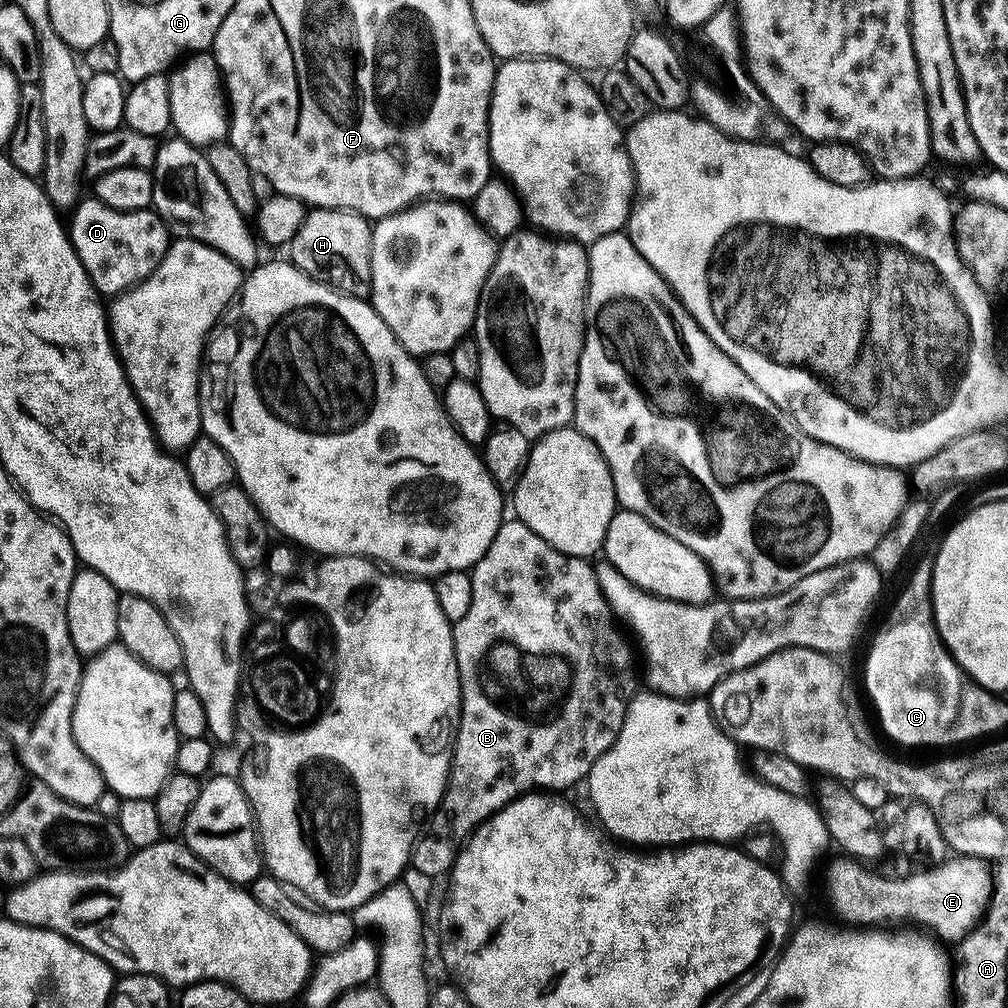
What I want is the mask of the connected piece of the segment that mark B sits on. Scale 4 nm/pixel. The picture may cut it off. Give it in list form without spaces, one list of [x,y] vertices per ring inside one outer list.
[[[508,518],[501,523],[498,534],[494,534],[494,542],[490,542],[486,554],[482,554],[482,558],[472,565],[470,575],[474,586],[474,594],[470,597],[470,610],[452,626],[454,654],[460,675],[460,722],[452,746],[452,765],[448,771],[448,785],[442,794],[440,805],[427,817],[422,834],[417,835],[416,842],[412,845],[410,866],[428,876],[443,872],[451,873],[452,864],[456,861],[460,849],[463,848],[464,841],[475,832],[479,824],[489,820],[495,812],[506,807],[511,800],[516,800],[519,796],[531,793],[533,790],[560,790],[556,788],[568,788],[579,780],[581,783],[597,758],[606,754],[606,750],[610,750],[610,746],[618,738],[622,730],[622,722],[626,718],[628,704],[638,691],[637,653],[634,648],[632,653],[632,648],[628,645],[629,637],[627,635],[624,637],[620,633],[621,625],[613,615],[608,600],[602,594],[595,567],[587,559],[562,554],[554,546],[547,544],[538,534],[534,534],[530,526],[526,526],[521,520]]]

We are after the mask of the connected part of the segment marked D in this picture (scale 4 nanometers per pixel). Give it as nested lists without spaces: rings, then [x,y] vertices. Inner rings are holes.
[[[84,198],[75,205],[72,214],[72,224],[70,220],[72,249],[78,254],[86,274],[92,279],[92,284],[101,297],[115,298],[120,293],[133,288],[134,285],[142,283],[155,270],[158,262],[162,262],[162,258],[168,252],[170,228],[154,210],[143,208],[137,212],[123,212],[122,210],[114,210],[95,198],[89,198],[89,200]]]

